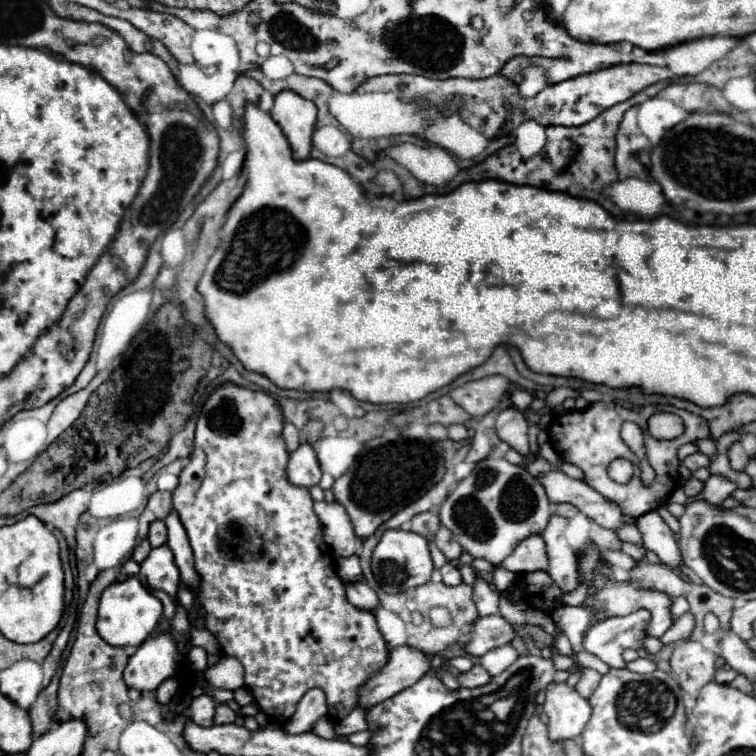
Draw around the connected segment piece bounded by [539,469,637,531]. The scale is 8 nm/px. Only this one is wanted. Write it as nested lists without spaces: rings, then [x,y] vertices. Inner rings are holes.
[[[549,471],[547,475],[539,477],[541,485],[547,491],[547,497],[551,503],[571,503],[575,505],[583,515],[593,519],[597,525],[605,529],[619,529],[623,525],[633,525],[637,519],[623,513],[623,509],[605,497],[597,493],[593,487],[589,487],[585,481],[571,479],[561,471]]]

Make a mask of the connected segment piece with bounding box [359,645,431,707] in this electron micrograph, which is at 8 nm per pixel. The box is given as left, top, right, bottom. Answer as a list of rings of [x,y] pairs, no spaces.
[[[409,645],[393,647],[391,651],[389,663],[359,689],[361,707],[373,707],[397,695],[401,689],[415,685],[425,673],[431,671],[431,657],[427,653]]]

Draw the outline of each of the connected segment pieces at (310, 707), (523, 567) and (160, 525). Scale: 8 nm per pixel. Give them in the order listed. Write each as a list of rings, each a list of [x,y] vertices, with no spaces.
[[[309,689],[303,699],[297,705],[295,715],[283,725],[285,733],[297,735],[297,733],[307,733],[313,729],[313,725],[327,715],[327,703],[325,703],[325,693],[321,689]]]
[[[533,535],[533,537],[523,539],[501,565],[507,571],[513,571],[517,575],[533,573],[533,571],[545,571],[549,565],[545,539],[541,535]]]
[[[153,521],[149,527],[149,541],[153,547],[159,547],[167,541],[167,527],[163,521]]]

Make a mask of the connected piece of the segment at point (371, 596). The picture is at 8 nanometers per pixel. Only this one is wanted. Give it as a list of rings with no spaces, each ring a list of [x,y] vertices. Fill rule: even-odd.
[[[355,581],[355,583],[347,583],[347,599],[359,607],[359,609],[367,609],[373,611],[379,605],[377,593],[363,581]]]

